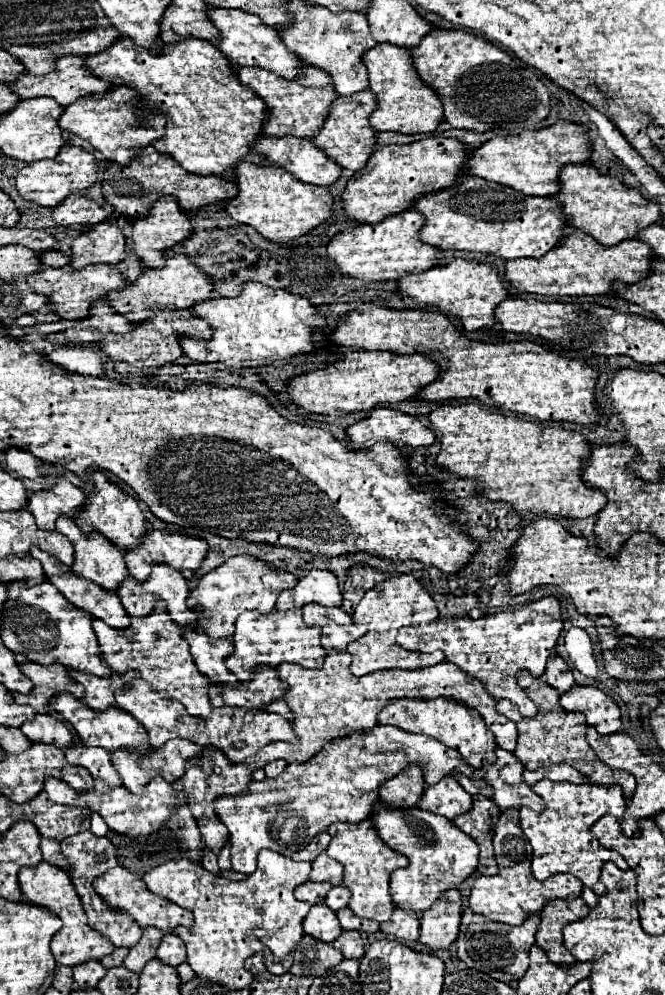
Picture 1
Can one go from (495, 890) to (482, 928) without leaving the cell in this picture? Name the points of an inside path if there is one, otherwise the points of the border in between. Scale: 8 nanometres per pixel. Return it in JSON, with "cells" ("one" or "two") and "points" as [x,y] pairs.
{"cells":"two","points":[[467,906],[474,913],[513,926],[520,926],[530,915],[539,914]]}

